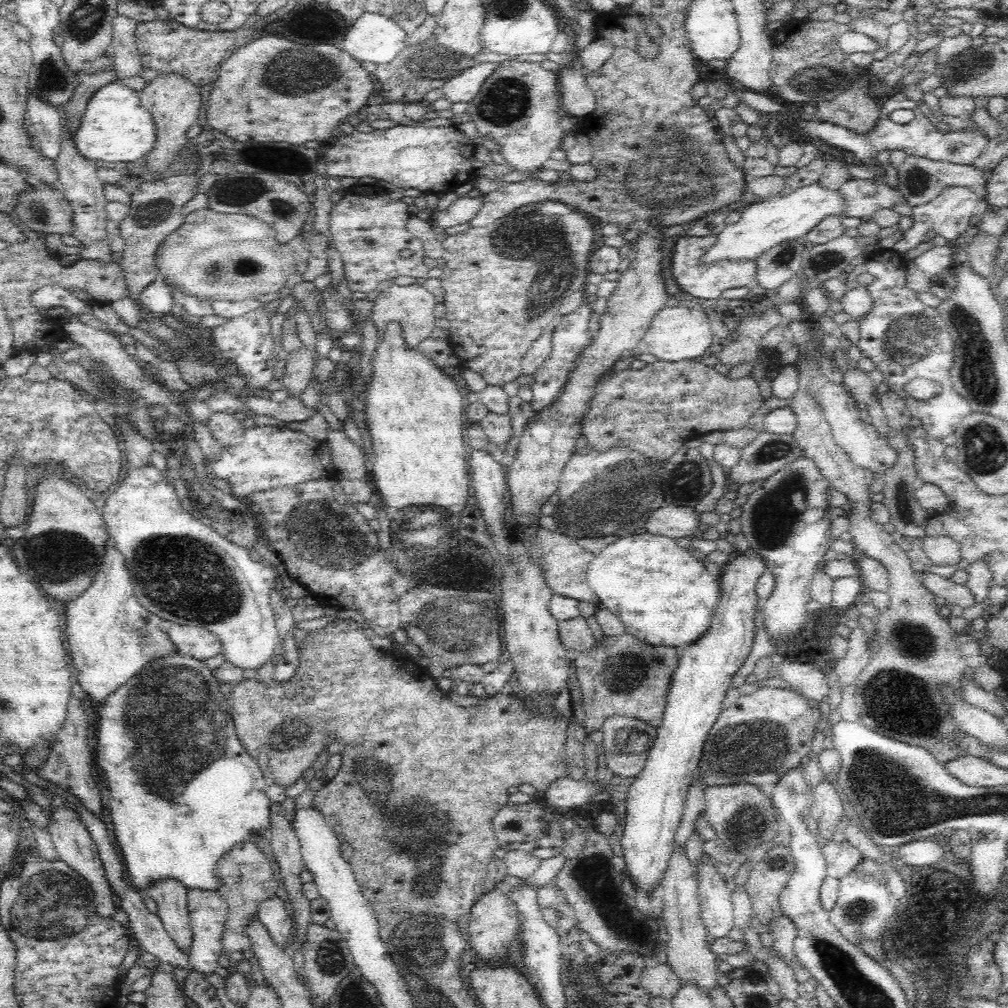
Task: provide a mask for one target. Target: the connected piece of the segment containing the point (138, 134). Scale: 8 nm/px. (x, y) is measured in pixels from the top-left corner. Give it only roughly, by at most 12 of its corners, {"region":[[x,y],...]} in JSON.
{"region":[[117,81],[88,102],[75,134],[86,161],[153,150],[153,117]]}

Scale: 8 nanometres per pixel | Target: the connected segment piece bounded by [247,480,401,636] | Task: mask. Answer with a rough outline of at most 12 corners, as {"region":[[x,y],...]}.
{"region":[[328,480],[247,500],[292,583],[401,628],[376,531]]}

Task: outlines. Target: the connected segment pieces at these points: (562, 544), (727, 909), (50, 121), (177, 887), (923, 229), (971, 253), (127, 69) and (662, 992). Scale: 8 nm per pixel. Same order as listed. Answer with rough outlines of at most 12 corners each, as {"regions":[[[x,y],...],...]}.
{"regions":[[[540,528],[533,554],[555,596],[602,608],[587,580],[595,560]],[[704,855],[700,918],[710,939],[734,926],[729,888]],[[28,93],[28,128],[45,158],[61,152],[63,118]],[[162,880],[146,892],[175,945],[190,956],[188,889]],[[946,188],[913,208],[914,225],[893,250],[906,253],[934,232],[954,240],[970,230],[977,195]],[[976,231],[965,248],[978,274],[992,276],[999,237]],[[112,22],[110,42],[118,80],[143,78],[134,40],[137,22]],[[669,965],[644,968],[650,998],[672,1002],[682,983]]]}

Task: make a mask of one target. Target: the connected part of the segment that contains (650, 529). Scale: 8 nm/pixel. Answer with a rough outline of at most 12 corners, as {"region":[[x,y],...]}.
{"region":[[667,504],[646,522],[646,532],[682,540],[696,536],[699,514]]}

